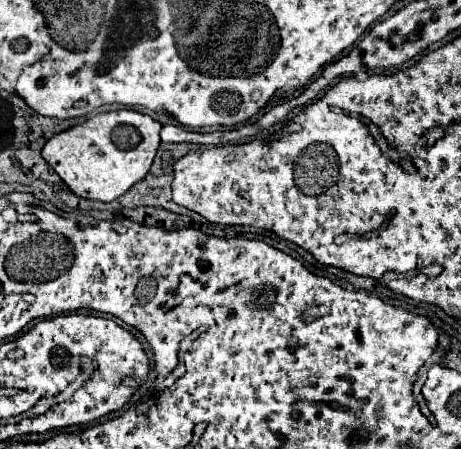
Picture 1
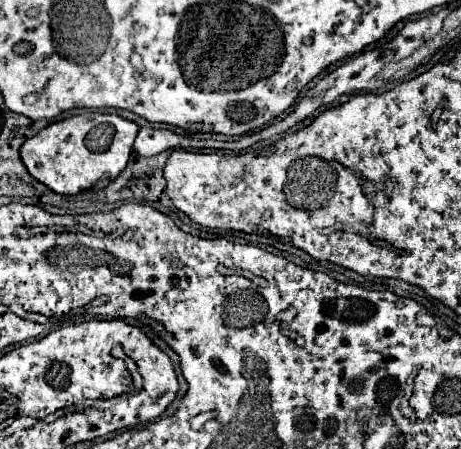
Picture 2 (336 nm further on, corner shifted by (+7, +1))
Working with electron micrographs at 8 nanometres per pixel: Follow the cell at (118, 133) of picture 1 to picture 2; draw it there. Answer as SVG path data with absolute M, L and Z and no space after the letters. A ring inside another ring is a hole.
M84 112L60 122L54 122L28 138L20 156L28 172L58 194L78 194L82 190L102 190L122 174L130 156L134 138L140 126L110 112Z

